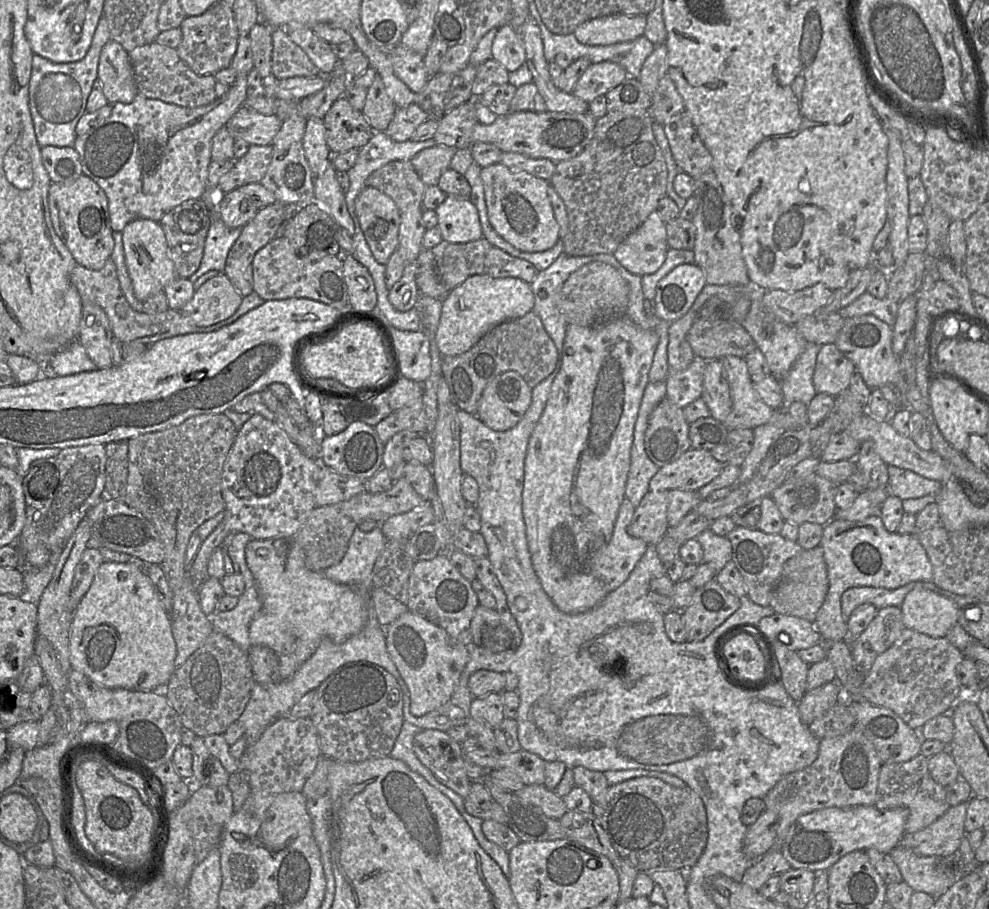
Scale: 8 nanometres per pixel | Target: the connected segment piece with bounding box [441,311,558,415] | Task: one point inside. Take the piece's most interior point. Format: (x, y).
(522, 345)

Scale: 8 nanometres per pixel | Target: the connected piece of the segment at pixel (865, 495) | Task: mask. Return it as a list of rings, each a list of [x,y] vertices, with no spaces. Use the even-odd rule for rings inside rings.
[[[888,486],[885,489],[866,490],[857,494],[850,507],[842,510],[837,509],[835,518],[857,522],[872,515],[880,516],[880,508],[888,495]]]

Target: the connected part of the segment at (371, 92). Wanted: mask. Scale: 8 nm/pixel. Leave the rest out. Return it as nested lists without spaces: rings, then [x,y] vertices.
[[[378,75],[368,87],[362,114],[375,132],[384,132],[392,120],[396,106]]]

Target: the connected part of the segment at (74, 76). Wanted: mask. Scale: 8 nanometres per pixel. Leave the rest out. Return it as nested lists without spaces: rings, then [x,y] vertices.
[[[101,16],[91,45],[83,59],[76,62],[55,63],[40,55],[33,55],[29,81],[29,109],[36,139],[40,147],[73,146],[79,119],[86,111],[88,97],[93,83],[98,78],[100,53],[111,40],[106,18]]]

